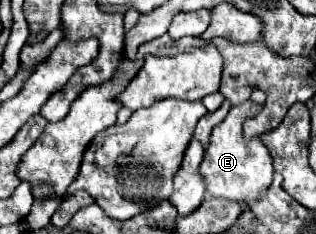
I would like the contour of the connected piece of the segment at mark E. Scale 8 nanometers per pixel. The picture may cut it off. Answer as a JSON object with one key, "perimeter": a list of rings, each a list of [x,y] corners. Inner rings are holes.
{"perimeter":[[[246,100],[244,104],[232,106],[228,116],[212,128],[210,144],[204,152],[204,160],[200,164],[202,176],[206,176],[208,192],[218,198],[228,198],[234,202],[244,202],[246,198],[258,198],[262,192],[266,192],[270,180],[272,180],[272,156],[262,144],[258,136],[246,138],[242,132],[242,124],[256,116],[262,110],[262,104],[256,104],[252,100]]]}

